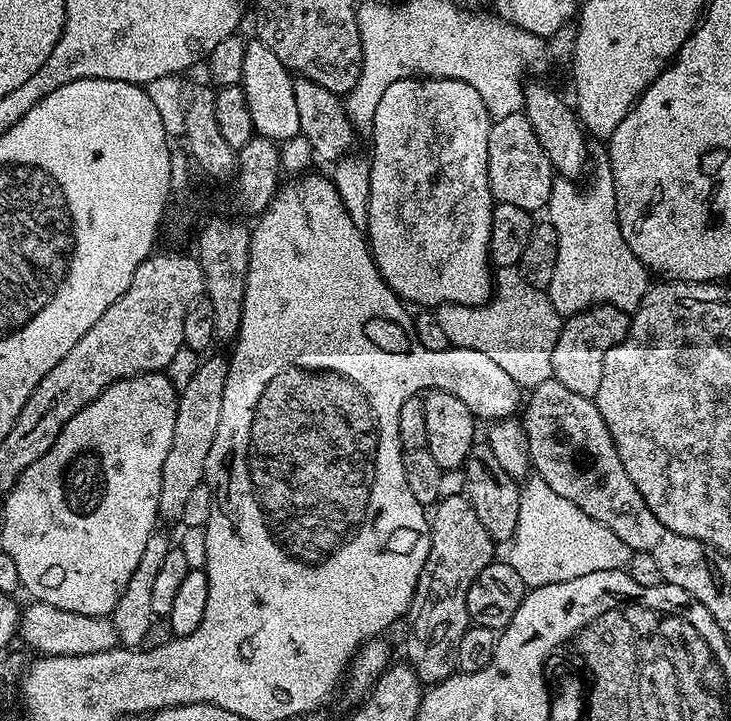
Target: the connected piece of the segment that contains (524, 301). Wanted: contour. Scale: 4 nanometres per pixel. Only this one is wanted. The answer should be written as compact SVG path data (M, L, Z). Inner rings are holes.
M519 267L498 268L494 272L494 291L487 304L471 308L461 304L441 304L435 309L438 322L449 345L486 354L514 382L535 386L553 379L554 346L562 327L562 318L541 289L522 278Z

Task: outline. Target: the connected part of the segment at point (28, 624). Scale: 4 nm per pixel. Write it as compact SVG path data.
M32 600L28 602L28 605L25 603L23 605L22 611L20 613L20 630L18 633L19 639L22 641L25 640L32 648L37 648L37 653L46 655L46 656L77 656L78 654L98 654L102 650L110 650L111 648L117 647L118 641L116 639L116 631L112 629L112 621L109 617L106 616L91 616L90 614L74 614L70 610L62 610L58 606L50 606L46 602L41 600Z

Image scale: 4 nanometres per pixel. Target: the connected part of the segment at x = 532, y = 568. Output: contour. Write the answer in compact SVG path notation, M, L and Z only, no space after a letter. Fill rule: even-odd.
M541 483L538 490L540 508L521 507L518 538L507 545L506 562L518 570L518 578L522 578L525 586L541 588L598 570L620 570L627 565L630 550L618 534L602 526L602 522L594 522L590 514L582 514L574 502L566 502L550 486Z

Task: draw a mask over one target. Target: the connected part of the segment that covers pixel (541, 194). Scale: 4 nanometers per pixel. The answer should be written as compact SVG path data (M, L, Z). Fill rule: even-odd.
M523 111L510 114L506 118L495 121L490 130L488 143L488 181L492 191L493 201L510 206L522 206L522 210L536 214L538 210L547 209L554 169L546 150L542 150L542 142L538 142L538 134L534 134L534 126L524 117Z

